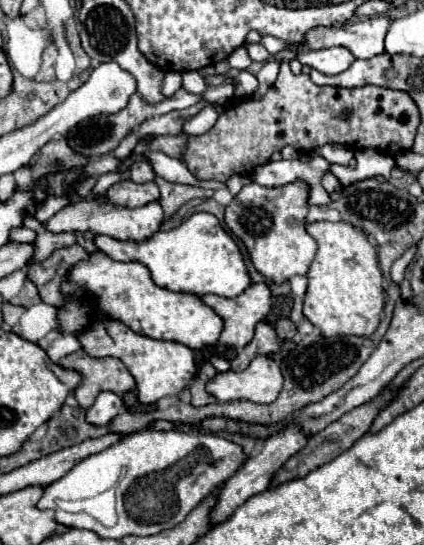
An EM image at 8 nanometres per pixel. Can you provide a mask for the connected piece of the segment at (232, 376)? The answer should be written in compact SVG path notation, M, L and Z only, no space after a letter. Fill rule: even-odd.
M257 356L249 368L235 372L219 372L207 382L207 392L219 402L251 400L257 404L271 404L277 400L283 386L279 364L269 356Z

